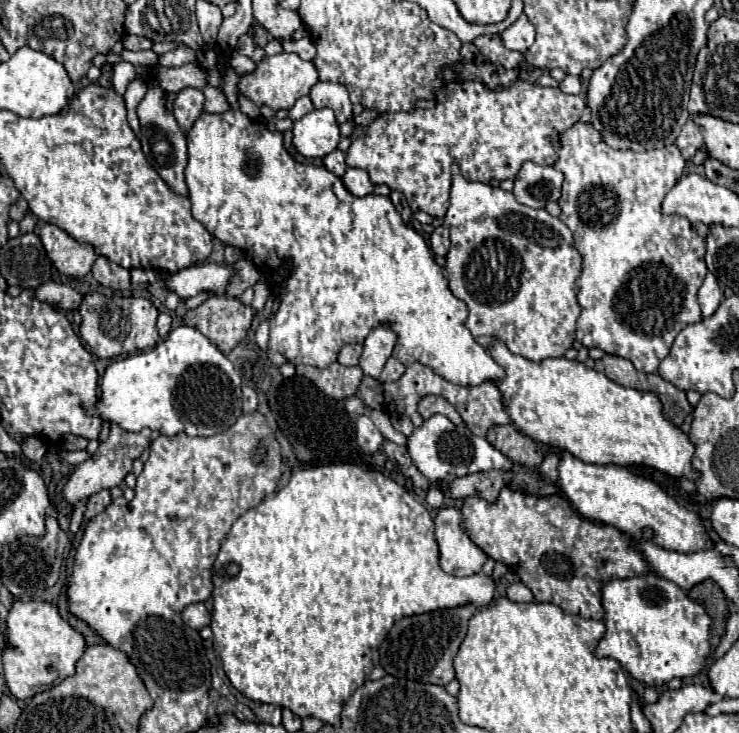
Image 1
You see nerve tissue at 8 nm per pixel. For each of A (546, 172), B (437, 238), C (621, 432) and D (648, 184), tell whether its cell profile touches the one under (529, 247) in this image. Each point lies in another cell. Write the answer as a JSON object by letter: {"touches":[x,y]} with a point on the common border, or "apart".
{"A":{"touches":[525,204]},"B":{"touches":[449,237]},"C":{"touches":[520,354]},"D":{"touches":[579,274]}}

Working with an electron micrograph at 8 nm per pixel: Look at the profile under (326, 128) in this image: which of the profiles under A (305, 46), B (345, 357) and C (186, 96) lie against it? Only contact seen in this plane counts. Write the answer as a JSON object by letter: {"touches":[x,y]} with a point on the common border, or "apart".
{"A":"apart","B":"apart","C":"apart"}

